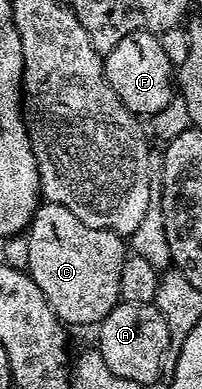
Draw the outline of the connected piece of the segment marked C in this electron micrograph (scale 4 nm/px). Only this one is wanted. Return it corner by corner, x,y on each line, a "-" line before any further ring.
46,202
35,209
26,236
25,271
37,282
41,294
45,294
49,306
64,325
98,326
120,303
121,266
125,266
129,255
124,237
85,226
85,222
65,210
65,206

